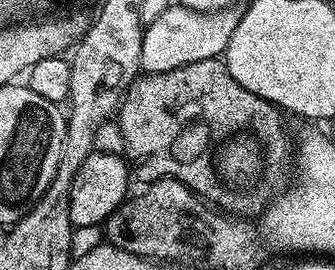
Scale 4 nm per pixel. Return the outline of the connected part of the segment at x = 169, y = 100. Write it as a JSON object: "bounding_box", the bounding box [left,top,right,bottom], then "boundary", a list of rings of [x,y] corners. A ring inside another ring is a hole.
{"bounding_box":[117,57,293,220],"boundary":[[[216,57],[185,64],[172,71],[144,73],[137,77],[119,105],[117,127],[124,137],[123,154],[134,177],[136,174],[140,178],[140,183],[176,178],[224,215],[251,220],[262,215],[276,200],[279,181],[283,178],[283,165],[293,154],[293,142],[291,146],[282,117],[284,115],[278,106],[261,96],[253,96],[249,88],[241,88],[241,84],[229,76],[226,61]]]}

